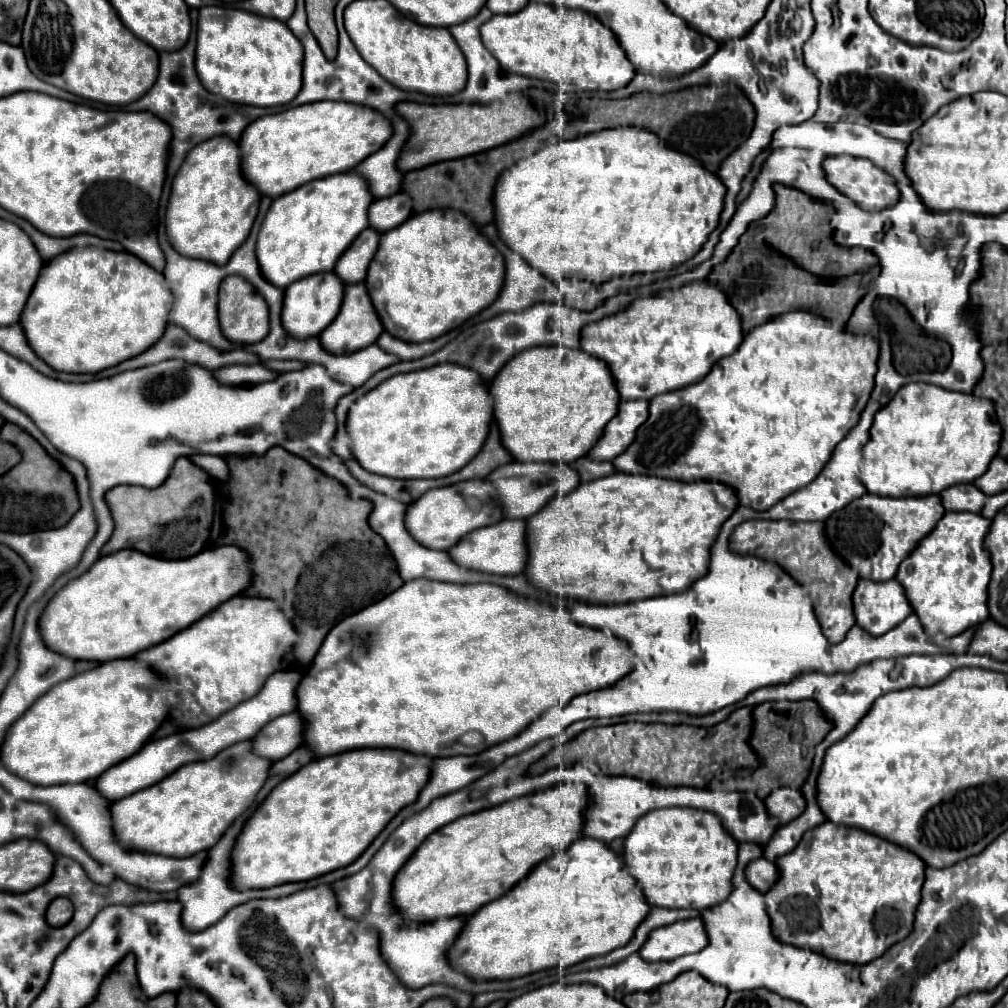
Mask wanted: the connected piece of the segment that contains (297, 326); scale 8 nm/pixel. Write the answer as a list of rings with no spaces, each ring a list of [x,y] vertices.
[[[334,272],[316,274],[310,278],[302,278],[302,282],[290,284],[284,290],[284,302],[282,302],[284,330],[298,340],[308,340],[318,336],[334,320],[334,314],[338,314],[338,306],[342,304],[342,290],[344,286],[342,282],[338,282],[338,276]]]

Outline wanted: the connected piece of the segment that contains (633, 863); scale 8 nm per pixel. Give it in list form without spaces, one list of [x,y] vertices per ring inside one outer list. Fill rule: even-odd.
[[[664,808],[644,814],[634,824],[622,844],[622,862],[650,906],[706,910],[728,898],[736,850],[738,842],[722,828],[718,816],[694,808]]]

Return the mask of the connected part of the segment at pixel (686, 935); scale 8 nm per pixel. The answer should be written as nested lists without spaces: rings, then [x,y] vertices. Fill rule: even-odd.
[[[700,918],[678,920],[668,926],[660,926],[650,932],[638,954],[646,962],[670,962],[682,954],[694,954],[706,946],[706,932],[702,932]]]

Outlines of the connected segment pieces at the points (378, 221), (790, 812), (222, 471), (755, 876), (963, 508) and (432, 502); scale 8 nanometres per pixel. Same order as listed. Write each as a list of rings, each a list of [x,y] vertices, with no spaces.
[[[394,194],[390,198],[374,200],[368,208],[368,226],[376,232],[392,230],[400,226],[412,212],[412,200],[408,194]]]
[[[778,788],[764,800],[764,806],[766,806],[766,812],[772,816],[772,820],[778,826],[784,826],[804,810],[804,798],[800,790]]]
[[[194,454],[194,456],[190,456],[190,462],[192,462],[192,464],[198,462],[198,466],[200,466],[204,472],[208,472],[210,476],[214,476],[214,478],[218,478],[218,480],[220,480],[220,478],[226,478],[226,474],[228,474],[226,462],[222,462],[220,456]]]
[[[758,858],[748,862],[748,866],[744,868],[744,874],[746,874],[746,882],[754,890],[766,892],[776,880],[776,866],[764,858]]]
[[[974,484],[950,486],[942,490],[940,498],[944,508],[954,512],[980,512],[986,502],[986,496]]]
[[[480,478],[470,482],[460,482],[454,486],[428,490],[426,494],[422,494],[422,498],[408,504],[404,512],[404,526],[410,532],[410,536],[418,544],[434,550],[448,550],[464,534],[482,526],[490,526],[498,520],[502,518],[498,518],[498,510],[490,506],[490,494],[486,494],[486,486],[482,486]]]

